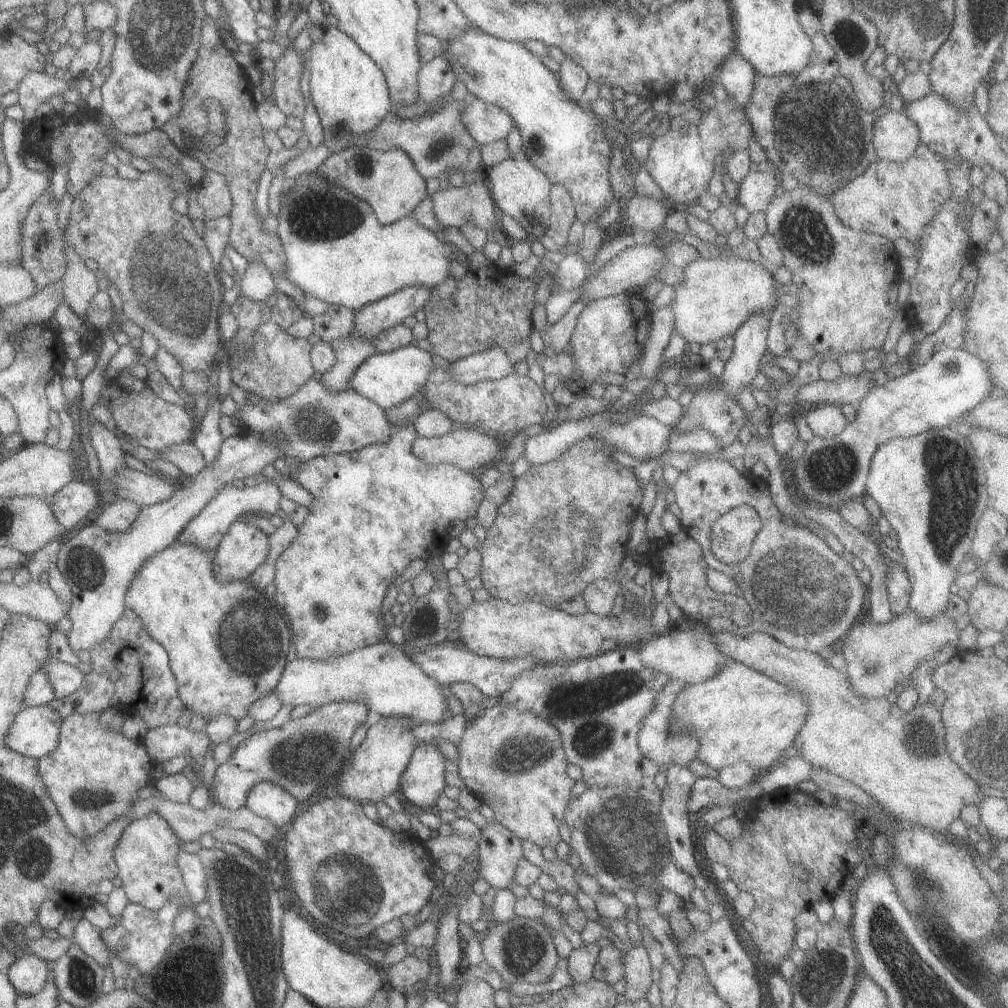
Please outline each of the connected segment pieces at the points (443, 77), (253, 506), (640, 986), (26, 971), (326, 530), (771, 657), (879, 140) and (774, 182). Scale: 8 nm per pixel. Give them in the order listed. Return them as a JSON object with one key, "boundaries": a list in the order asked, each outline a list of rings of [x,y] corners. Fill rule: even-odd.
{"boundaries":[[[[439,58],[436,62],[421,65],[416,74],[418,100],[422,108],[439,97],[447,96],[456,78],[447,62]]],[[[267,476],[262,482],[256,482],[253,486],[244,484],[222,486],[220,491],[217,491],[211,497],[211,500],[186,525],[183,525],[176,541],[196,546],[199,550],[211,553],[219,544],[228,526],[235,521],[237,516],[255,514],[269,517],[272,514],[276,514],[275,511],[279,508],[278,502],[281,497],[279,488]]],[[[632,944],[622,956],[622,965],[624,970],[622,979],[625,981],[625,986],[620,998],[625,1001],[643,999],[652,983],[649,977],[652,967],[648,961],[647,951],[641,944]]],[[[27,953],[19,955],[6,968],[6,977],[17,995],[29,996],[43,988],[51,964]]],[[[411,423],[398,427],[397,425],[391,425],[392,433],[387,439],[386,443],[373,443],[367,445],[358,451],[345,452],[345,453],[327,453],[319,455],[305,462],[302,462],[294,473],[288,475],[287,478],[295,481],[299,486],[309,493],[311,493],[311,503],[306,507],[309,510],[309,514],[306,514],[303,524],[311,524],[311,540],[309,540],[309,532],[307,532],[307,526],[297,526],[295,540],[289,543],[287,548],[281,552],[276,558],[274,563],[274,577],[272,580],[273,586],[275,586],[275,592],[272,594],[274,604],[279,604],[279,608],[285,612],[287,620],[289,620],[289,630],[291,633],[291,644],[295,646],[295,656],[300,659],[311,659],[312,661],[327,661],[331,657],[338,657],[350,653],[355,649],[362,649],[367,645],[375,644],[383,640],[386,636],[385,628],[379,626],[379,620],[377,615],[380,606],[388,589],[388,586],[393,584],[394,578],[399,576],[403,572],[405,566],[415,560],[415,558],[421,558],[426,561],[431,557],[430,551],[433,549],[441,549],[447,544],[449,539],[447,532],[447,526],[453,522],[453,520],[467,520],[476,513],[479,503],[484,499],[483,491],[484,486],[479,482],[479,479],[470,472],[459,470],[456,466],[450,464],[438,464],[438,465],[426,465],[422,460],[415,458],[414,454],[410,453],[410,444],[417,436],[414,431],[414,426]]],[[[709,629],[709,632],[712,634],[712,641],[715,643],[715,646],[718,648],[718,651],[728,659],[732,661],[744,664],[777,682],[783,684],[783,686],[787,686],[787,688],[791,688],[791,690],[799,690],[801,694],[805,694],[807,696],[807,702],[809,702],[809,714],[807,714],[807,722],[803,724],[803,728],[798,730],[796,737],[794,738],[793,750],[791,754],[796,754],[797,756],[805,759],[809,764],[812,764],[813,767],[824,769],[825,771],[829,771],[830,773],[836,774],[838,777],[844,778],[849,782],[852,782],[855,786],[858,786],[863,792],[866,792],[875,803],[888,815],[899,822],[909,822],[915,823],[916,825],[922,826],[927,830],[933,831],[934,833],[942,833],[946,834],[946,828],[960,816],[961,810],[964,806],[967,805],[977,805],[980,801],[981,794],[978,789],[978,784],[975,784],[975,781],[972,778],[969,778],[967,774],[960,770],[958,765],[952,758],[947,754],[946,750],[943,750],[943,736],[939,736],[939,732],[943,732],[943,730],[939,730],[939,707],[938,704],[934,705],[931,702],[927,701],[925,703],[916,703],[916,705],[909,711],[904,713],[898,706],[892,701],[892,698],[886,697],[875,697],[875,698],[863,698],[854,693],[853,689],[850,689],[849,683],[847,679],[844,677],[842,670],[835,669],[828,664],[826,660],[820,657],[816,650],[814,649],[806,649],[803,650],[795,650],[794,647],[783,646],[782,642],[776,641],[774,638],[771,638],[771,635],[767,633],[763,633],[761,631],[753,631],[749,636],[737,636],[732,635],[729,631],[713,631]],[[915,722],[923,722],[923,724],[931,724],[931,730],[933,730],[933,754],[917,754],[916,752],[911,752],[911,748],[909,748],[909,728],[911,728],[911,724],[915,724]]],[[[887,111],[879,115],[872,126],[873,148],[877,159],[902,161],[918,148],[918,130],[901,111]]],[[[773,170],[765,172],[749,171],[743,177],[743,180],[737,184],[737,193],[734,203],[745,208],[748,214],[755,211],[763,211],[769,204],[769,201],[779,192],[779,186],[778,175]]]]}

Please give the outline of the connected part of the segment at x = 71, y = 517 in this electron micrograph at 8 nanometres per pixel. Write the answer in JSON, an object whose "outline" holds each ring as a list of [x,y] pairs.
{"outline":[[[69,481],[52,494],[50,509],[64,530],[75,530],[87,522],[101,504],[93,483]]]}

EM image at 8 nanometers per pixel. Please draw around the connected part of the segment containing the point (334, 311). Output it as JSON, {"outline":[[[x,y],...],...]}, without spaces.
{"outline":[[[329,305],[323,314],[312,316],[312,332],[326,343],[347,338],[354,327],[353,317],[352,310]]]}

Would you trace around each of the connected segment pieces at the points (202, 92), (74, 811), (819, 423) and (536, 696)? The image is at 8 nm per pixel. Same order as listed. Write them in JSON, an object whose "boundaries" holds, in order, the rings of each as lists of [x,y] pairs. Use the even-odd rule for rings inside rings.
{"boundaries":[[[[207,14],[200,26],[196,53],[180,98],[180,111],[164,122],[160,129],[177,150],[195,159],[207,171],[223,175],[231,201],[227,214],[230,220],[228,244],[245,260],[263,263],[272,274],[275,290],[286,294],[299,305],[307,295],[282,275],[282,244],[276,234],[261,232],[262,219],[254,213],[253,198],[258,177],[266,168],[270,151],[262,141],[263,128],[255,114],[250,81],[243,68],[231,57],[233,53],[222,45],[218,28]]],[[[77,713],[65,717],[60,724],[60,731],[55,748],[45,756],[39,757],[36,767],[45,785],[49,798],[53,801],[59,816],[67,830],[78,839],[94,835],[106,824],[123,816],[129,805],[139,799],[136,795],[139,788],[145,786],[147,772],[153,766],[145,753],[141,740],[123,738],[120,728],[117,731],[99,724],[99,713],[80,715]]],[[[818,405],[814,410],[803,413],[813,436],[832,437],[843,430],[848,422],[835,405]]],[[[616,646],[615,650],[599,651],[569,663],[537,664],[524,670],[511,681],[509,688],[499,697],[498,703],[536,714],[557,728],[565,752],[564,757],[568,763],[576,764],[582,770],[581,780],[586,788],[625,787],[634,790],[638,797],[648,802],[651,810],[657,813],[660,808],[660,790],[655,787],[653,777],[658,774],[658,765],[642,755],[636,745],[636,734],[645,714],[654,708],[658,692],[669,681],[671,680],[666,674],[642,666],[637,646]]]]}

